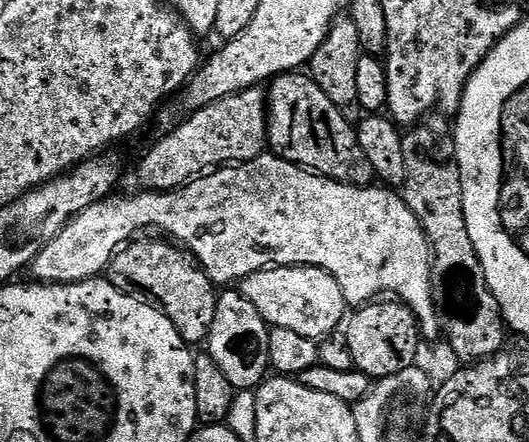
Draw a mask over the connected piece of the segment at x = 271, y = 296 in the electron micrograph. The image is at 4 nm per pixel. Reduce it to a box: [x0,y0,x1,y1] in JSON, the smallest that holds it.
[238,266,346,342]

